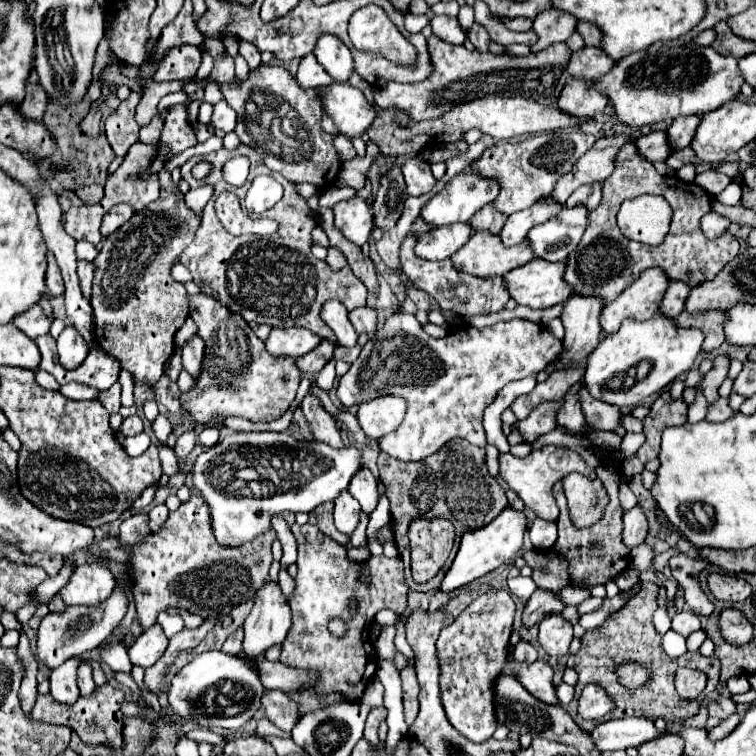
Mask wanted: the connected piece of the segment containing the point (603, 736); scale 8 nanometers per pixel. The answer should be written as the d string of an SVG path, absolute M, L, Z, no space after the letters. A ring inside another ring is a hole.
M643 717L613 719L607 723L599 723L593 731L589 731L589 737L593 739L597 751L615 751L615 749L639 747L641 743L655 739L657 729L653 721L647 721Z

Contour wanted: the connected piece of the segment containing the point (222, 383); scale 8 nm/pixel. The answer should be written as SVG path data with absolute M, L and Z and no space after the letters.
M199 293L199 295L187 295L189 301L189 317L197 325L197 335L205 341L205 357L199 377L195 377L193 389L181 393L179 401L181 407L191 415L191 421L195 425L209 427L213 425L215 417L245 417L253 423L259 421L275 421L279 419L295 401L297 389L301 383L301 371L293 357L271 357L271 353L265 349L265 343L255 335L255 331L239 317L237 313L231 313L219 299Z

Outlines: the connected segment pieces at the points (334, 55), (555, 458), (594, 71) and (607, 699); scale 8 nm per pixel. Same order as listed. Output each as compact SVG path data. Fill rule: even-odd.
M331 33L319 35L311 53L317 57L323 69L339 83L345 83L353 71L353 57L349 49L339 41L339 37Z
M545 445L541 449L535 449L529 457L519 459L511 453L501 455L501 477L505 479L505 483L525 501L525 505L529 509L535 511L537 517L547 519L547 521L557 521L559 517L559 507L551 495L551 487L555 481L564 478L571 472L581 473L591 479L596 478L596 469L589 469L587 463L583 461L583 457L577 451L571 451L567 447L555 447L555 445Z
M583 47L571 55L569 61L569 73L571 77L583 77L583 79L599 79L603 73L607 73L617 61L603 53L601 47Z
M601 685L585 687L585 719L601 719L615 707L615 701Z

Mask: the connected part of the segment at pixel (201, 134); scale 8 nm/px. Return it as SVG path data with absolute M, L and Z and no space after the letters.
M197 121L197 123L193 125L193 133L195 133L197 141L203 143L203 141L207 141L207 139L213 135L213 125L211 125L211 123L205 125L205 123L199 123L199 121Z

